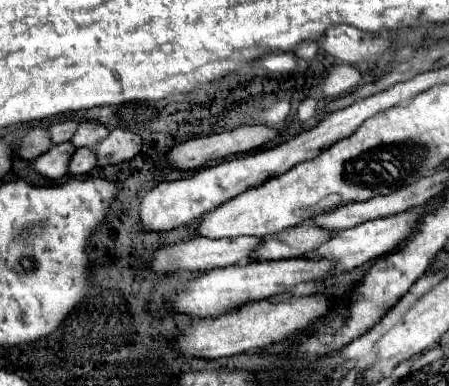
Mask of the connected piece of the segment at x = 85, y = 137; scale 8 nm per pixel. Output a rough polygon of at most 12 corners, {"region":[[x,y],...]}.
{"region":[[83,121],[71,143],[79,147],[97,145],[109,129]]}

